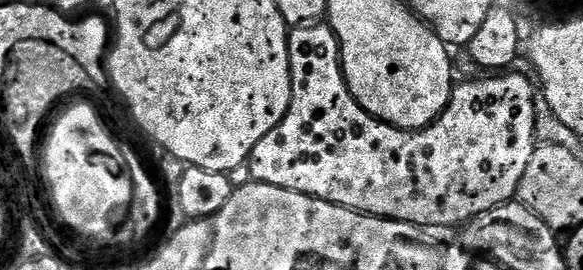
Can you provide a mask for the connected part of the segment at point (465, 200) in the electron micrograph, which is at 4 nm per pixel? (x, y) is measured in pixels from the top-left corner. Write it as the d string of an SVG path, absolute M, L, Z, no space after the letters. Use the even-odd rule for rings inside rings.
M309 24L289 29L288 47L290 48L290 84L292 85L290 108L286 108L286 116L282 116L282 120L274 128L274 132L262 136L262 140L258 140L258 144L254 144L254 152L246 163L246 170L252 173L249 174L251 181L270 184L274 188L286 188L290 192L308 194L311 198L326 200L335 206L345 206L351 210L357 210L359 214L373 214L376 218L408 222L417 228L423 228L423 226L456 226L455 228L460 228L471 218L482 216L482 212L490 212L490 208L498 208L502 204L513 201L519 195L520 181L522 176L526 176L526 168L530 165L530 156L534 156L538 145L534 128L538 90L531 77L528 79L524 74L500 72L495 76L480 76L484 78L476 78L473 82L464 82L461 86L460 83L453 85L452 99L448 102L448 107L437 116L436 121L430 123L424 130L400 130L396 126L379 122L354 100L344 79L344 69L340 59L340 41L331 26Z

